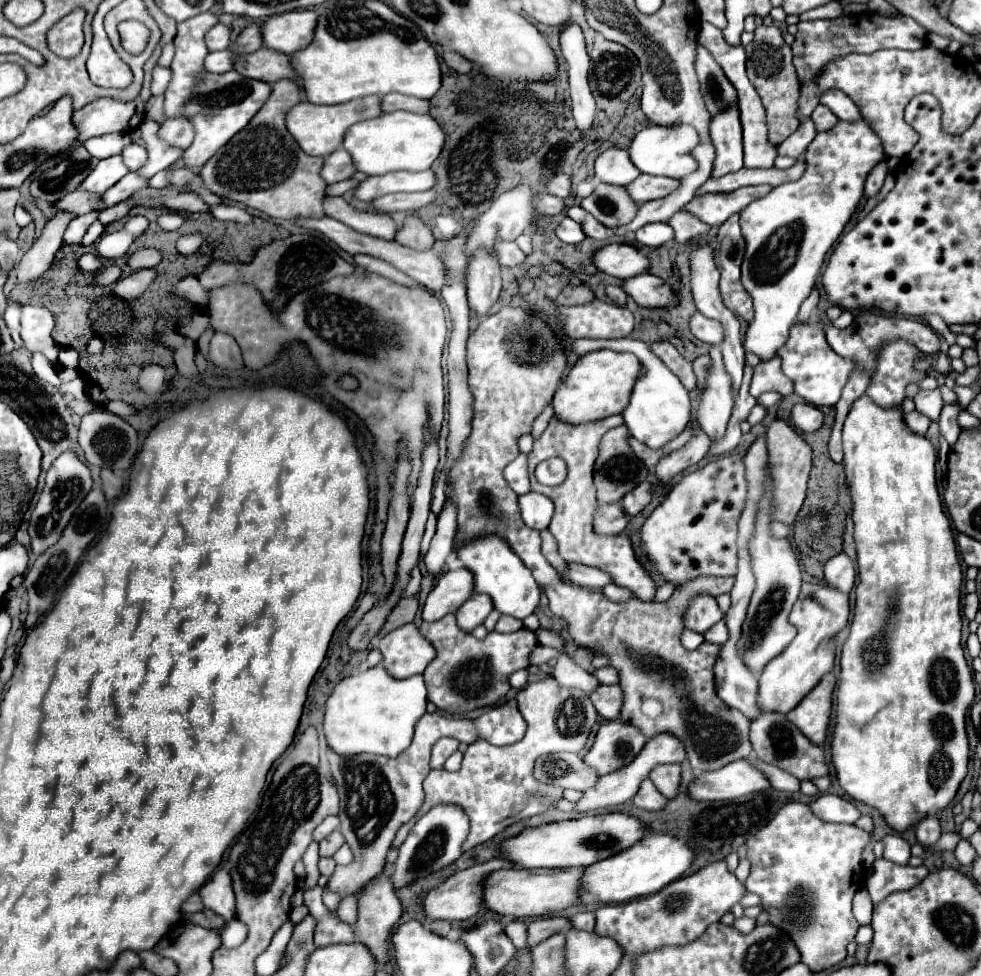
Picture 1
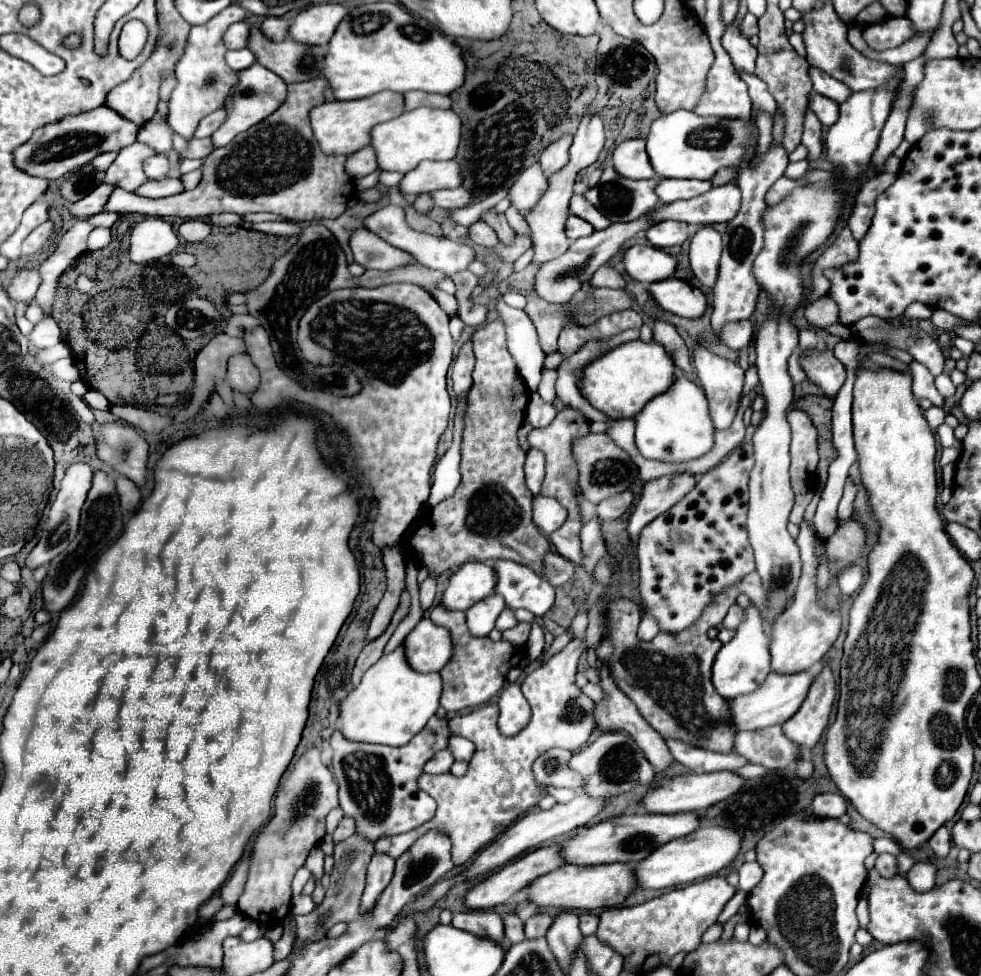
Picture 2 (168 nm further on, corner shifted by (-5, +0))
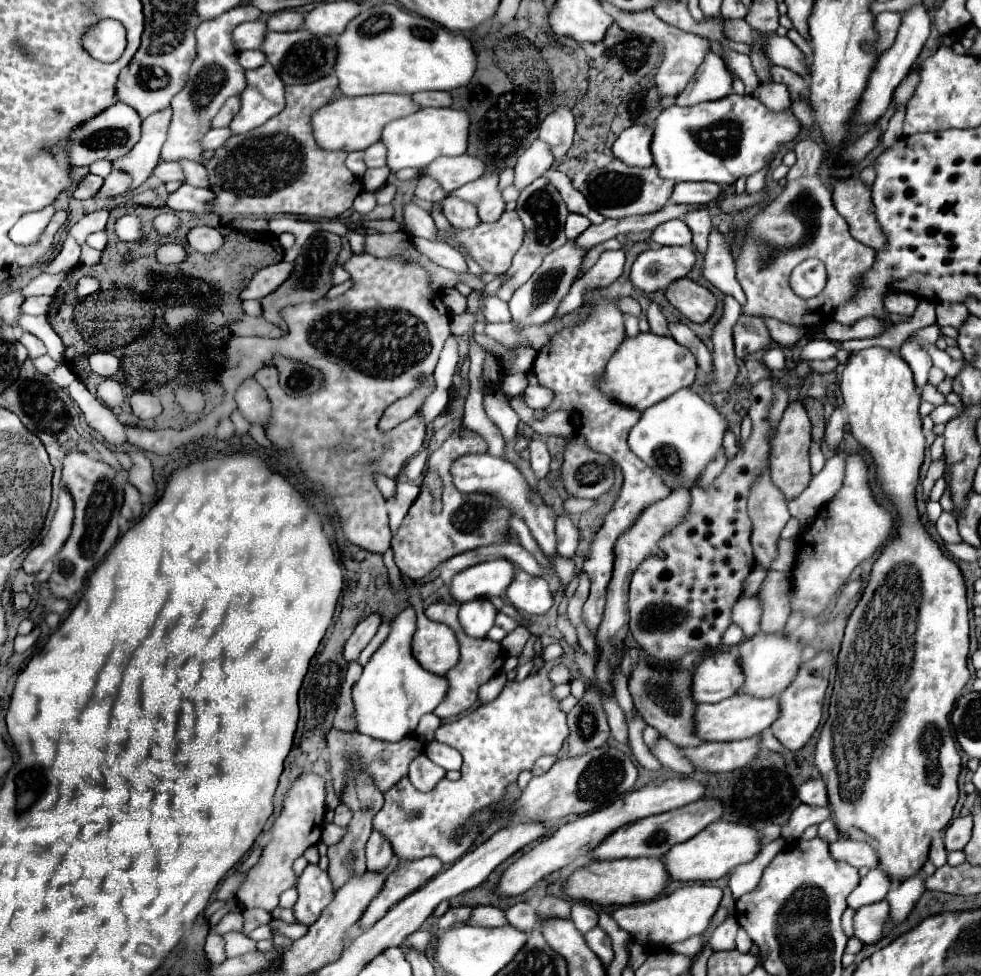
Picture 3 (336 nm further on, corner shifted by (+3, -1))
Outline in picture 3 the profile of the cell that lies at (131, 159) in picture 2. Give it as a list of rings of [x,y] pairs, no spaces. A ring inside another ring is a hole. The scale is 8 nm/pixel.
[[[165,108],[145,118],[141,140],[133,146],[129,154],[113,162],[117,170],[125,170],[133,176],[131,188],[137,188],[139,184],[143,184],[151,176],[153,168],[159,164],[159,152],[167,140],[169,122],[171,122],[171,108]]]

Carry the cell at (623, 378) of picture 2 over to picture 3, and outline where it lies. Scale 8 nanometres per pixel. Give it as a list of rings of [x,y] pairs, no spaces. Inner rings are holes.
[[[653,332],[625,338],[619,350],[613,354],[601,380],[601,390],[613,396],[617,402],[631,406],[639,412],[665,400],[681,388],[689,388],[697,376],[697,360],[689,348],[677,344],[673,338],[657,336]]]

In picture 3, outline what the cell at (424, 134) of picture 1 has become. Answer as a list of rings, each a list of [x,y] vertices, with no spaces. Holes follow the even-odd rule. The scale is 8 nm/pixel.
[[[421,108],[411,116],[389,122],[383,130],[381,142],[387,146],[389,152],[387,166],[391,170],[425,168],[439,156],[465,154],[465,148],[469,144],[469,114],[465,110],[455,110],[455,108]]]

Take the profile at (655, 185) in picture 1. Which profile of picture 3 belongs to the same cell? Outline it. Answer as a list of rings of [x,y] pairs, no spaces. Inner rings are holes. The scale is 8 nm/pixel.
[[[679,182],[671,194],[673,204],[697,204],[705,206],[721,198],[725,188],[715,182]]]

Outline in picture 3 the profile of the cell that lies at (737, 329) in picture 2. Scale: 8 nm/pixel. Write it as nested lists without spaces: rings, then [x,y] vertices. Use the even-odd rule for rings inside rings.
[[[743,314],[737,320],[733,328],[733,340],[735,340],[735,352],[739,360],[743,360],[747,354],[755,354],[767,348],[773,342],[769,330],[765,328],[765,320],[747,314]]]

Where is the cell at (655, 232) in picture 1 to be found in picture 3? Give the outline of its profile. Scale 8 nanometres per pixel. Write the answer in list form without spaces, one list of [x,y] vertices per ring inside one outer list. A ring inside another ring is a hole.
[[[669,220],[655,228],[651,240],[661,246],[687,246],[691,244],[693,234],[683,220]]]

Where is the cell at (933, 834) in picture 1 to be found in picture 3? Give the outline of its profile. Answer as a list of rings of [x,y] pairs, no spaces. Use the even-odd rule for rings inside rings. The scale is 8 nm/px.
[[[935,836],[935,838],[933,838],[931,852],[929,852],[929,860],[931,860],[937,868],[941,868],[941,866],[947,864],[947,850],[945,850],[945,846],[943,846],[941,836]]]

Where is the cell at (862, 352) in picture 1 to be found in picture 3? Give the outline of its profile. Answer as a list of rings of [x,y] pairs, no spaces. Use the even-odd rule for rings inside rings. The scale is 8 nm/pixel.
[[[839,406],[839,408],[835,408],[835,412],[833,412],[831,420],[829,420],[829,426],[827,426],[827,430],[825,430],[827,444],[829,444],[833,450],[837,450],[839,444],[841,444],[841,440],[843,440],[843,428],[845,428],[845,416],[843,416],[843,410],[841,410],[841,406]]]

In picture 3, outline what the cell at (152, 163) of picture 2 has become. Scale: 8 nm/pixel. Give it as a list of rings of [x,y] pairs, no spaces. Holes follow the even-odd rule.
[[[161,162],[155,170],[153,170],[153,174],[157,176],[157,178],[161,178],[163,182],[185,182],[185,172],[183,172],[183,168],[181,168],[181,164],[179,162]]]

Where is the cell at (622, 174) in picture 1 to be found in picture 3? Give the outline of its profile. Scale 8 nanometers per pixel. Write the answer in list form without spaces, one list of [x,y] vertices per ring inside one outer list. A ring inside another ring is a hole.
[[[631,126],[619,134],[613,144],[613,154],[621,158],[627,166],[647,168],[653,164],[653,154],[649,152],[649,144],[653,140],[651,126]]]

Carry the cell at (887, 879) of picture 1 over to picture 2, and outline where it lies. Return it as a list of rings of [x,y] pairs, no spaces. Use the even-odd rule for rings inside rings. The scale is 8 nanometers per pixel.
[[[887,853],[879,855],[879,857],[877,857],[875,867],[877,867],[877,871],[879,871],[883,877],[889,877],[889,879],[899,875],[899,869],[897,869],[897,859],[895,859],[893,855],[887,855]]]

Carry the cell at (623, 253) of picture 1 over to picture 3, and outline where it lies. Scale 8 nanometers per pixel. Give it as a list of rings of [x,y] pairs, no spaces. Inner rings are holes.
[[[661,246],[657,250],[645,250],[643,254],[637,256],[637,260],[631,268],[631,282],[635,284],[635,288],[639,288],[643,292],[665,290],[675,280],[685,278],[693,270],[695,262],[697,262],[697,256],[695,256],[693,246]]]

